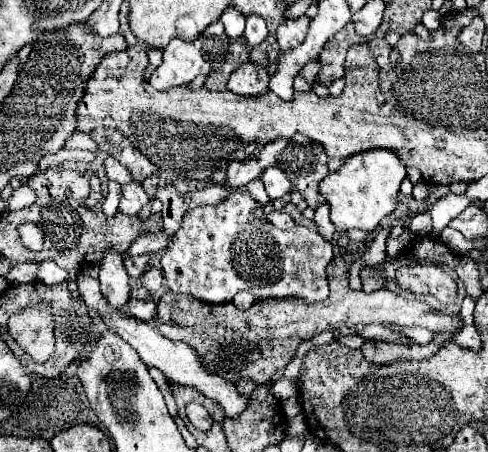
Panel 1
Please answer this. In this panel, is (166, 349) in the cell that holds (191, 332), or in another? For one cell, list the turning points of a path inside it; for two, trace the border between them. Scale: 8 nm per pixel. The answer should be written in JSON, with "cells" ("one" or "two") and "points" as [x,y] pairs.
{"cells":"two","points":[[154,321],[157,329],[166,338],[189,344],[197,352],[198,358],[201,358],[201,363],[206,367],[206,370],[222,378]]}

